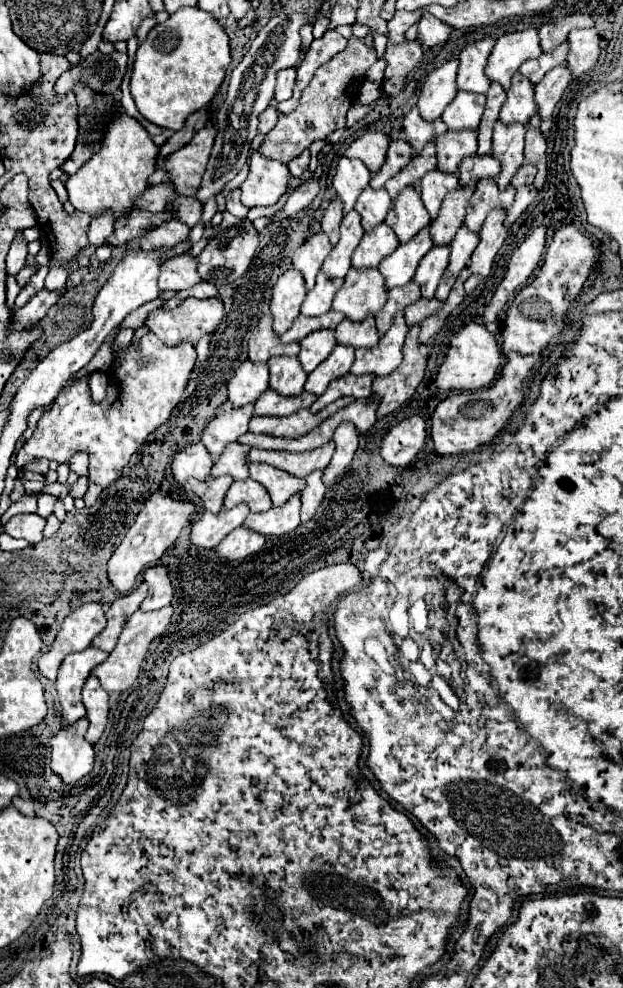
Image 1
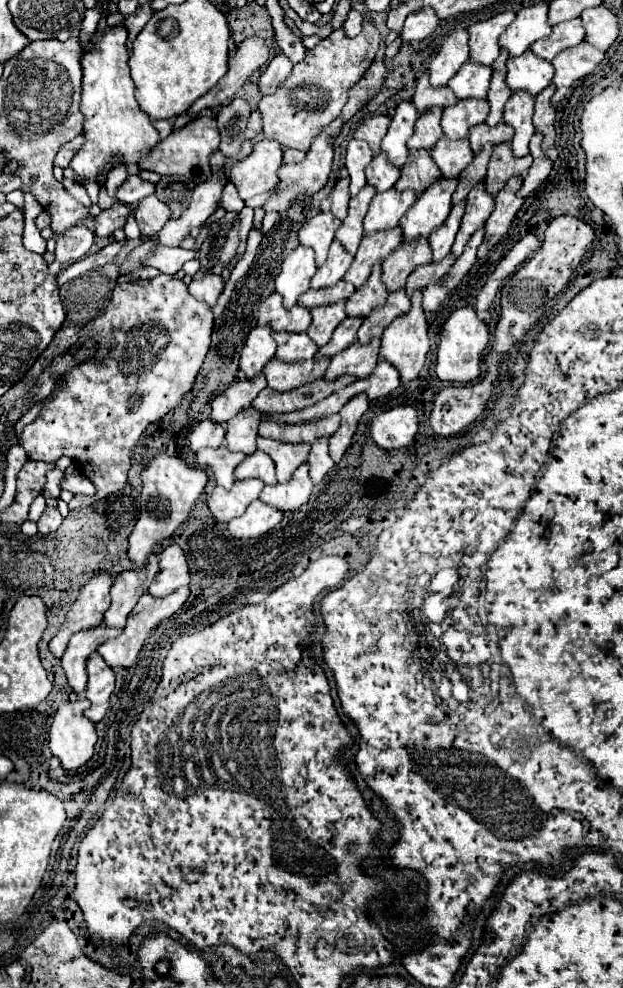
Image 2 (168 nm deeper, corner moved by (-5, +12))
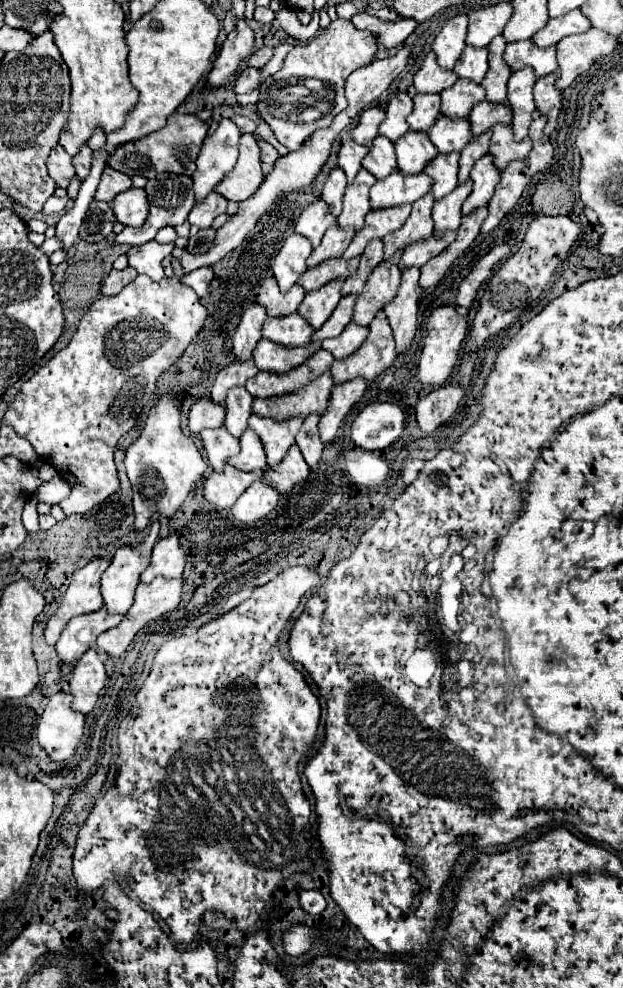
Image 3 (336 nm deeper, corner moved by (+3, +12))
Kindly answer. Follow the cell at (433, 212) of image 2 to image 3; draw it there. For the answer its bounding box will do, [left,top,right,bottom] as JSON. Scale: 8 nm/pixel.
[424,153,460,199]

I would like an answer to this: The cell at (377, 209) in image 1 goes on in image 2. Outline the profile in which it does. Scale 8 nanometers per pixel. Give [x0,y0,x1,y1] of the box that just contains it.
[366,151,400,193]

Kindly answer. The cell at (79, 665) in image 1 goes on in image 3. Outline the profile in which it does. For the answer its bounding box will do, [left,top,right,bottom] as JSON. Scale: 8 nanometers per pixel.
[56,609,124,665]

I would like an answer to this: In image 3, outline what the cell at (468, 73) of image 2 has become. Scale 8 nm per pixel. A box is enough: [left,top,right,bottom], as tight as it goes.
[454,47,488,83]

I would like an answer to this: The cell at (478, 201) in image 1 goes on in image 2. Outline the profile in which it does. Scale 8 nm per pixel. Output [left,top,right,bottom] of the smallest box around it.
[486,143,532,195]

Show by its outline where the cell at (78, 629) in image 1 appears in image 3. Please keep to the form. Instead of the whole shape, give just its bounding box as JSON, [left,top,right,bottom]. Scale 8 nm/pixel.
[44,561,108,645]

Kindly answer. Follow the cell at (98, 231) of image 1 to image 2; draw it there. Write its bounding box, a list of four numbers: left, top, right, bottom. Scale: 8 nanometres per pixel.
[106,165,128,197]

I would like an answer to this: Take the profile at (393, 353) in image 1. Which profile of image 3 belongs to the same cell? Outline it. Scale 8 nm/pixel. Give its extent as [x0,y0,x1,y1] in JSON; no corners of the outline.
[354,257,400,327]

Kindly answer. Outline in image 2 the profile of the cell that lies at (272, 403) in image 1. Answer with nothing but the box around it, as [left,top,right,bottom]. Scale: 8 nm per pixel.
[264,357,318,391]

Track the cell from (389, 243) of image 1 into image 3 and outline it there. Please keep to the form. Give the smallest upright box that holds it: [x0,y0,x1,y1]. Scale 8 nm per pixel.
[370,173,428,209]

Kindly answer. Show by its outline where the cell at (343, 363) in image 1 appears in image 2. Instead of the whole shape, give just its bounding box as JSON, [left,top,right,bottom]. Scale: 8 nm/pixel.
[314,317,362,359]

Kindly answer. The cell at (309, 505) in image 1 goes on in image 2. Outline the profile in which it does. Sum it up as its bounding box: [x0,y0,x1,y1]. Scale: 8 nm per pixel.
[308,439,334,483]

